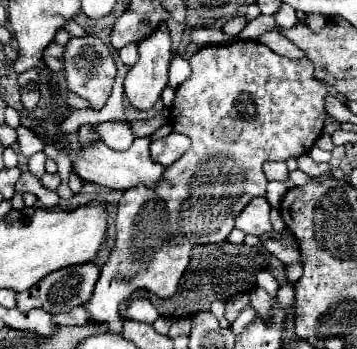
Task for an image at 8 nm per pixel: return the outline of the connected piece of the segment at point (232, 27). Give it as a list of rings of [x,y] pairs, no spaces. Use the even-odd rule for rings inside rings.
[[[235,17],[235,19],[231,19],[231,21],[225,23],[223,33],[227,33],[227,35],[239,35],[245,29],[245,25],[247,25],[245,17]]]

